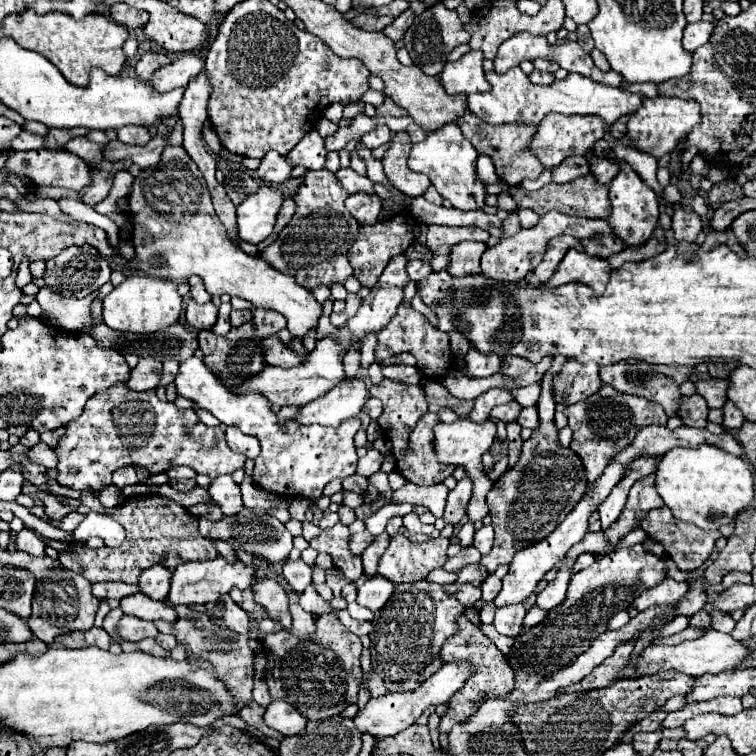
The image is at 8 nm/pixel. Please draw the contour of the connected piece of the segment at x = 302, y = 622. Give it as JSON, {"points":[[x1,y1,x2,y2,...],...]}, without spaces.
{"points":[[297,602,291,604,291,616,293,616,291,634,295,634,295,636,311,636,315,632,315,618,313,618,313,614,305,612]]}

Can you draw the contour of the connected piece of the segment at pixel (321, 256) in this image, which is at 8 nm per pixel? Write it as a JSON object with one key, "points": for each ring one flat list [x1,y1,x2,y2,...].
{"points":[[327,168,307,170,299,190,293,200,297,202,297,212,291,222,279,232,277,240,269,244,259,256,279,272,297,276,297,284,307,290,317,286,333,286,343,284,349,276,353,276,353,268,347,260,347,252,357,240,359,224,357,220,345,212,345,198,349,194,339,184,337,176]]}

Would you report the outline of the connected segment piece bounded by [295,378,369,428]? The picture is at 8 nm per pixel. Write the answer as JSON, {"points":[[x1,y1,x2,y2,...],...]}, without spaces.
{"points":[[347,378,337,388,333,388,333,392,327,392,325,396,305,404,295,418,301,424,321,424,337,428,343,420,357,416,367,400,369,390,365,380]]}

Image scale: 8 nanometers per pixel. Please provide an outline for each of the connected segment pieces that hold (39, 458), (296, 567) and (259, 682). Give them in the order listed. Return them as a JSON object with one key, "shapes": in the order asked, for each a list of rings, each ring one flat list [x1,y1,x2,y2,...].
{"shapes":[[[39,442,37,446,29,448,29,450,25,452,25,456,27,456,31,462,35,462,35,464,39,464,39,466,45,466,45,468,55,468,55,466,57,466,55,452,53,452,45,442]],[[287,560,283,566,283,576,295,594,301,594,309,584,313,584,311,574,313,574,313,568,307,566,303,560,297,560,297,562]],[[254,679,252,698,265,708,271,703,269,689,264,679]]]}

